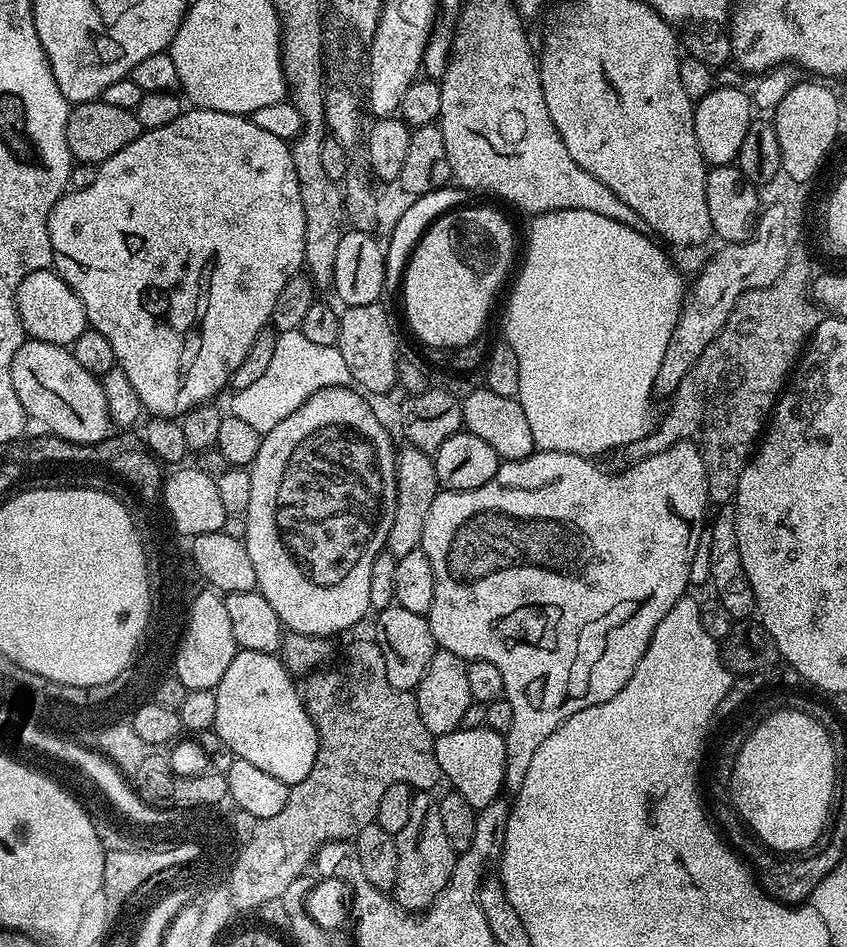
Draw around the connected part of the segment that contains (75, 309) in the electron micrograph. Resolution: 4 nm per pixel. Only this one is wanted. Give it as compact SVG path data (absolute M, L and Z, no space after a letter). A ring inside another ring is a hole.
M52 268L34 270L34 274L22 278L15 288L15 307L25 333L34 340L71 346L78 334L90 327L78 294L74 294L74 290L70 290L66 281Z

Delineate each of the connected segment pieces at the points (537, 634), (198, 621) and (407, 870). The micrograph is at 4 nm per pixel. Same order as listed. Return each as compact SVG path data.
M680 440L677 444L669 444L661 449L657 456L648 456L617 476L595 468L592 465L595 463L587 456L537 450L521 460L501 463L494 478L486 482L486 486L478 486L478 490L440 491L430 506L426 530L422 530L420 543L426 558L430 558L430 566L434 566L434 602L430 602L428 625L441 649L452 651L465 662L490 662L498 666L498 674L502 674L503 699L508 700L510 710L514 710L514 722L510 730L503 733L506 746L505 793L514 794L520 789L522 778L526 778L526 770L530 770L530 758L534 758L534 750L538 750L538 746L542 746L542 742L546 742L546 738L550 738L550 734L554 734L558 726L578 714L578 710L586 710L614 698L614 694L618 694L618 690L622 690L626 682L630 682L638 662L646 654L654 630L685 595L688 579L692 576L692 563L696 560L696 551L699 548L701 551L702 537L706 532L706 517L709 515L708 508L710 509L708 475L698 450L689 440Z
M208 590L205 596L200 596L193 609L188 641L181 641L177 650L176 668L182 686L186 686L188 690L215 689L222 674L226 674L226 666L234 662L237 651L224 596L215 590Z
M407 828L395 837L398 846L398 869L392 889L393 900L408 911L425 911L445 888L450 874L453 873L458 854L450 846L446 832L439 828L433 830Z

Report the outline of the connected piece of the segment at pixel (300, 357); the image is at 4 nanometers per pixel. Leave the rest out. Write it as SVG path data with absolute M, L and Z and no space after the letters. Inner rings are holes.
M299 328L279 333L266 374L262 374L262 378L257 378L251 386L246 386L246 390L233 395L231 415L242 418L261 434L269 432L278 426L278 422L282 422L282 418L290 418L290 414L294 414L302 402L326 387L326 382L339 381L336 380L339 376L348 376L348 367L339 347L318 346L318 342L310 342L310 338L306 338Z

